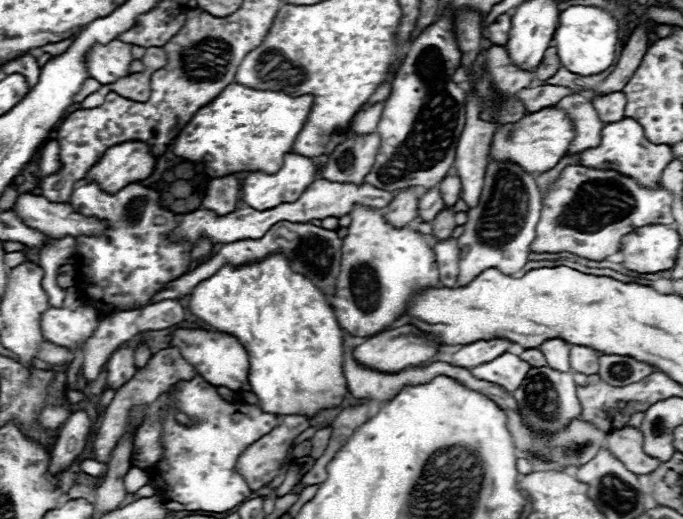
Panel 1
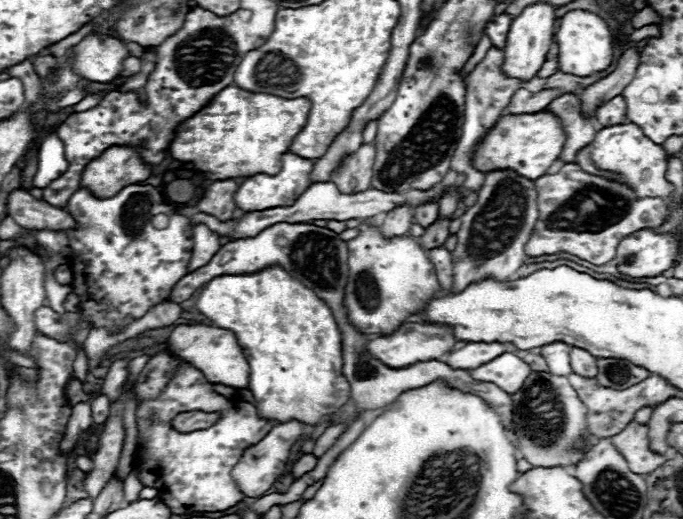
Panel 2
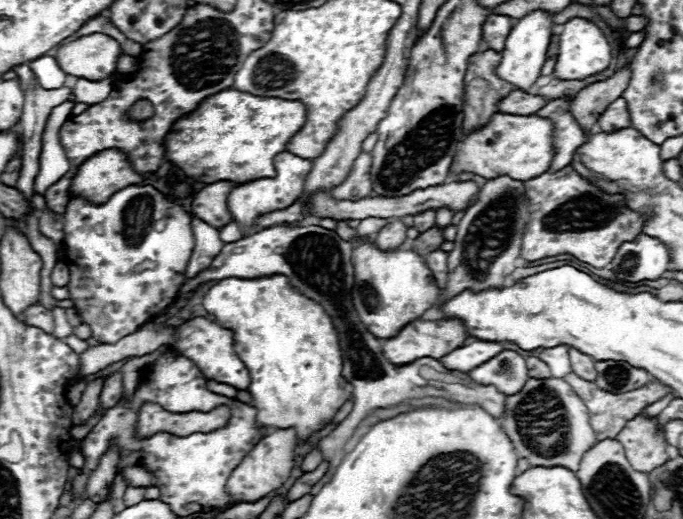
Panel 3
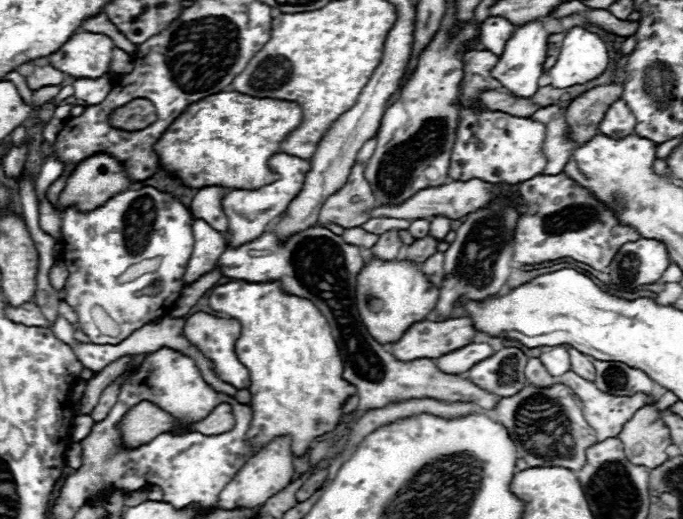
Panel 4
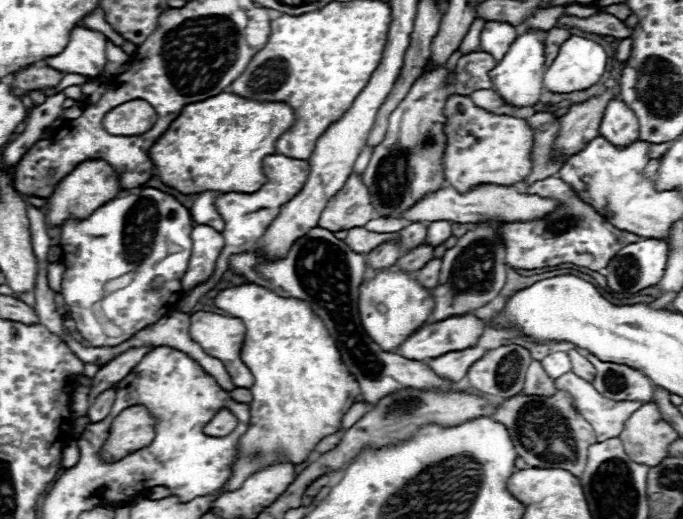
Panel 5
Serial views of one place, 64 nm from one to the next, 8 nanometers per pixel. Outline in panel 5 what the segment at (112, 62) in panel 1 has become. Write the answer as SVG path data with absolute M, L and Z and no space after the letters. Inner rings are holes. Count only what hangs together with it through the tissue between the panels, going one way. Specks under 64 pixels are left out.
M76 26L70 32L66 48L44 60L48 66L62 70L66 74L98 76L106 66L106 38L100 32L94 32L84 26Z

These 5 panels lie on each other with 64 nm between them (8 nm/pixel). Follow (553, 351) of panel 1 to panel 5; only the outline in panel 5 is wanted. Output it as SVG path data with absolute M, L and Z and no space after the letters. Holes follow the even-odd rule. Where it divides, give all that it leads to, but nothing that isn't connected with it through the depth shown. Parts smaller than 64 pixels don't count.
M552 352L542 360L542 366L550 378L560 378L562 374L570 372L570 358L566 352Z

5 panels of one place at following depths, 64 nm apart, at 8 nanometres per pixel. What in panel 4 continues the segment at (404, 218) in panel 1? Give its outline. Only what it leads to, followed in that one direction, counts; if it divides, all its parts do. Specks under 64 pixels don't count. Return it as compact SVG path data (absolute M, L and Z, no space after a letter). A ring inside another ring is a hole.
M390 230L380 236L380 240L376 242L374 248L370 248L370 252L380 260L396 260L400 254L400 246L402 240L398 238L398 230Z

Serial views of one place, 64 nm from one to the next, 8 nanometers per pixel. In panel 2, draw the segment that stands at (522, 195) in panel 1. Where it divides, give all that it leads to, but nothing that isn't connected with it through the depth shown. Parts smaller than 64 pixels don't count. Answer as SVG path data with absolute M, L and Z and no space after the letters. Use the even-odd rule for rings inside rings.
M496 170L486 174L484 184L478 190L476 204L468 208L460 220L462 226L456 234L458 244L452 252L452 292L462 292L468 284L486 280L488 276L494 276L496 280L506 280L524 264L524 246L538 220L534 182L516 176L512 170Z

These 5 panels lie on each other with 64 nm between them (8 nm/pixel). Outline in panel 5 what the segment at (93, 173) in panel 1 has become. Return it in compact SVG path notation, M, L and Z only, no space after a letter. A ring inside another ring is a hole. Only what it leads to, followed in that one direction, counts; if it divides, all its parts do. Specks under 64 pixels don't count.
M88 160L84 164L78 164L68 176L64 176L64 180L56 186L52 196L46 200L48 224L62 226L70 218L84 220L84 216L90 216L96 208L100 208L100 204L106 204L118 194L120 194L120 182L110 164L106 164L104 160Z

